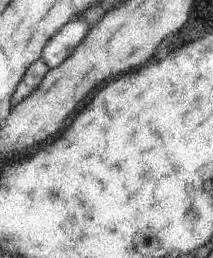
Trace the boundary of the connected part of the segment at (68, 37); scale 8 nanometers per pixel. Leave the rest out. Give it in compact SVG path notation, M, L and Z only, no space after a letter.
M79 17L70 20L63 28L60 28L59 32L56 32L55 36L52 36L51 40L48 40L41 60L49 69L58 67L74 53L91 28L92 24Z

